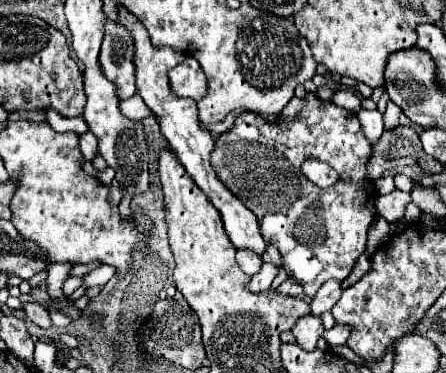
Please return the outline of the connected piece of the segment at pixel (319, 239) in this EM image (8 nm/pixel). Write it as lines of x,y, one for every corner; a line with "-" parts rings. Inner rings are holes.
307,92
305,98
293,96
281,112
279,120
273,122
253,112
239,114
233,128
217,138
211,154
211,166
215,168
217,178
257,216
265,242
273,244
281,252
283,268
303,286
303,292
313,298
325,280
343,282
365,250
369,224
377,216
377,192
373,182
365,178
365,164
369,156
371,144
361,132
357,114
335,106
333,102
325,102
313,92
-
309,158
327,162
333,170
339,172
339,180
329,188
319,188
313,184
301,174
301,166

